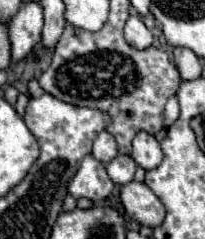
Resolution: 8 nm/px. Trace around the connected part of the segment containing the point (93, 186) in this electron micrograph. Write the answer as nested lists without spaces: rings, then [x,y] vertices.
[[[91,154],[85,156],[81,160],[77,174],[69,182],[69,192],[75,198],[85,196],[85,198],[97,202],[97,200],[107,198],[111,194],[111,190],[113,190],[113,182],[109,180],[105,166],[99,160],[95,160]]]

